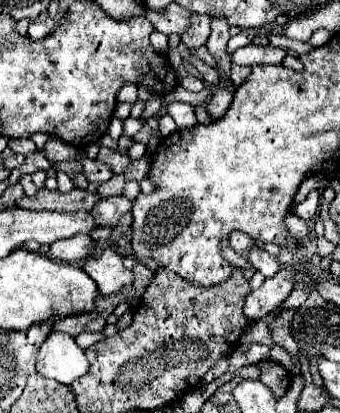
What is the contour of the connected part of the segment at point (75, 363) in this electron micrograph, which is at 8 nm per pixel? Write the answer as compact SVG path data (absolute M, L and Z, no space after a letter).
M52 332L40 346L36 370L56 382L72 384L88 372L90 364L76 340L64 332Z

